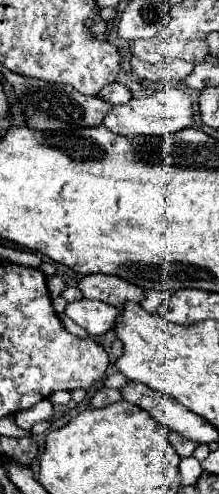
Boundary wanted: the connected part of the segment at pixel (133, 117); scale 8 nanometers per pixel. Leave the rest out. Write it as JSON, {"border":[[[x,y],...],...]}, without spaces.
{"border":[[[165,87],[157,91],[151,97],[143,99],[131,99],[125,105],[115,105],[111,113],[103,119],[103,125],[123,137],[135,137],[135,135],[161,135],[161,137],[171,137],[181,129],[193,127],[193,99],[177,87]]]}

